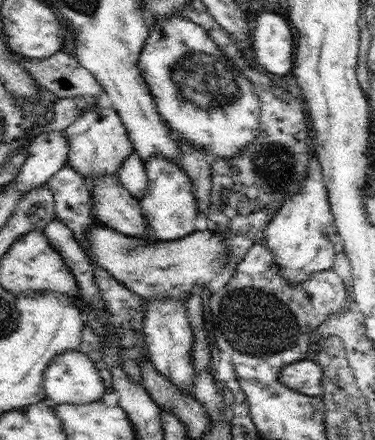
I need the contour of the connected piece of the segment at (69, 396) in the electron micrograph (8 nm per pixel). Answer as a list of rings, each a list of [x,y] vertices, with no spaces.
[[[69,350],[65,354],[53,356],[51,364],[45,370],[43,386],[47,401],[49,400],[53,404],[73,404],[73,406],[101,401],[104,392],[106,392],[96,363],[85,355],[85,353],[78,350]]]

